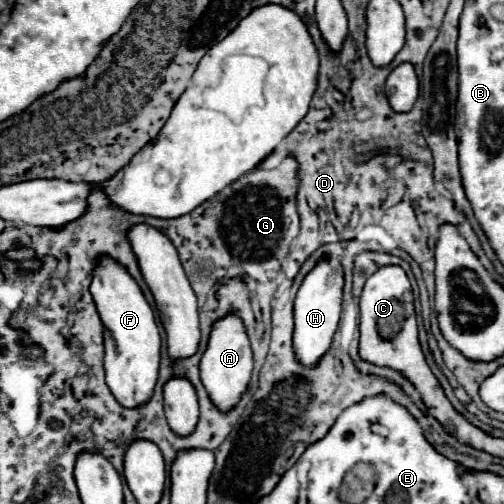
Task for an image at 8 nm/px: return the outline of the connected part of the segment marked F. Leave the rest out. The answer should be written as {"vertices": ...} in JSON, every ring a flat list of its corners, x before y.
{"vertices":[[102,257,98,269,94,271,90,293,104,323,106,383,122,407,142,407,152,397,160,365,160,335,154,313,138,283,118,261,110,257]]}

